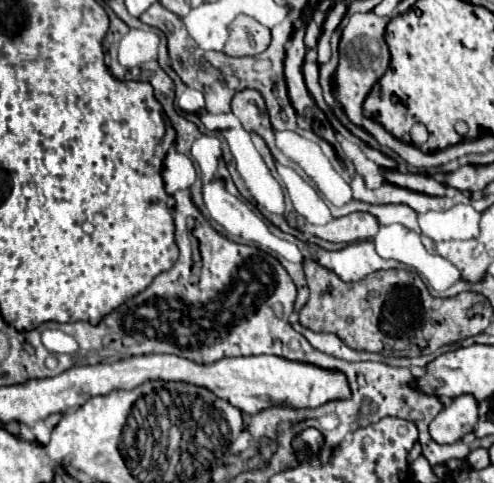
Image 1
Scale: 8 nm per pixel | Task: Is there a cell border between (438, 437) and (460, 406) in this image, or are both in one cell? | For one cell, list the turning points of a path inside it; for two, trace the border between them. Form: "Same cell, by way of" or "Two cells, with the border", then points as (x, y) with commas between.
Same cell, by way of (444, 421)

